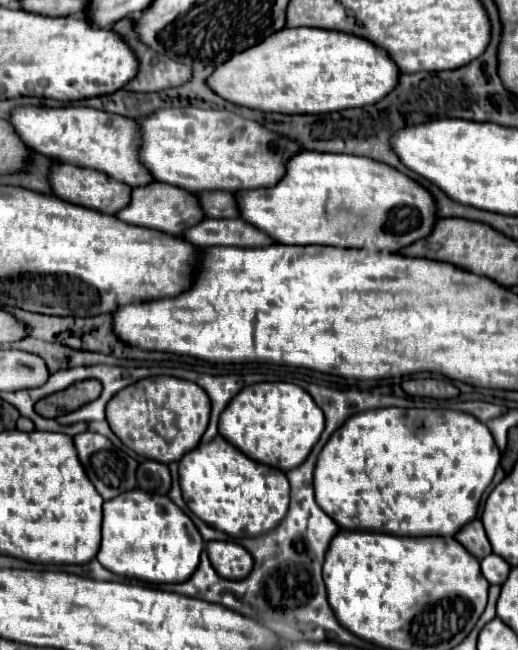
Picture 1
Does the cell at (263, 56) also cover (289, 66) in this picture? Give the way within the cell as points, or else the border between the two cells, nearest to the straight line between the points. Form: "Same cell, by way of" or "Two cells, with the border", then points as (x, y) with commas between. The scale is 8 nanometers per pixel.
Same cell, by way of (276, 58)

